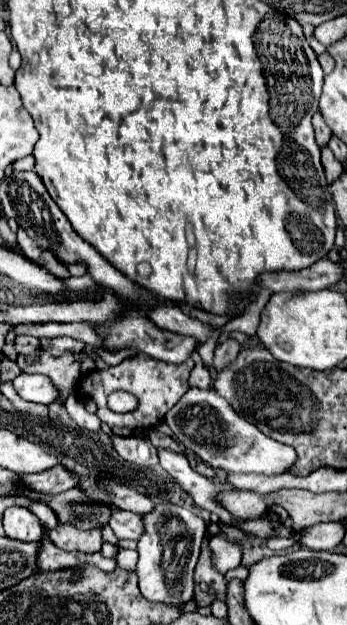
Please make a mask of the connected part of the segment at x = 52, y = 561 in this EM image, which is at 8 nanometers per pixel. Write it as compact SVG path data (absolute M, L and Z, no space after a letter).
M46 534L42 536L40 542L40 554L38 554L38 566L40 570L60 570L60 568L80 568L80 566L96 566L104 572L116 570L116 560L114 558L104 558L100 552L96 554L82 554L82 552L66 552L56 548L52 542L48 542Z

